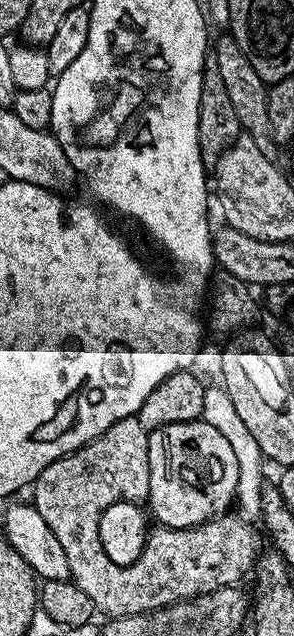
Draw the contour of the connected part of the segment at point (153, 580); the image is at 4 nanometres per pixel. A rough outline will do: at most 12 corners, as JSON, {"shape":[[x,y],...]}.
{"shape":[[126,417],[33,482],[74,581],[108,618],[238,586],[259,533],[220,515],[155,527],[133,565],[99,520],[145,493]]}

